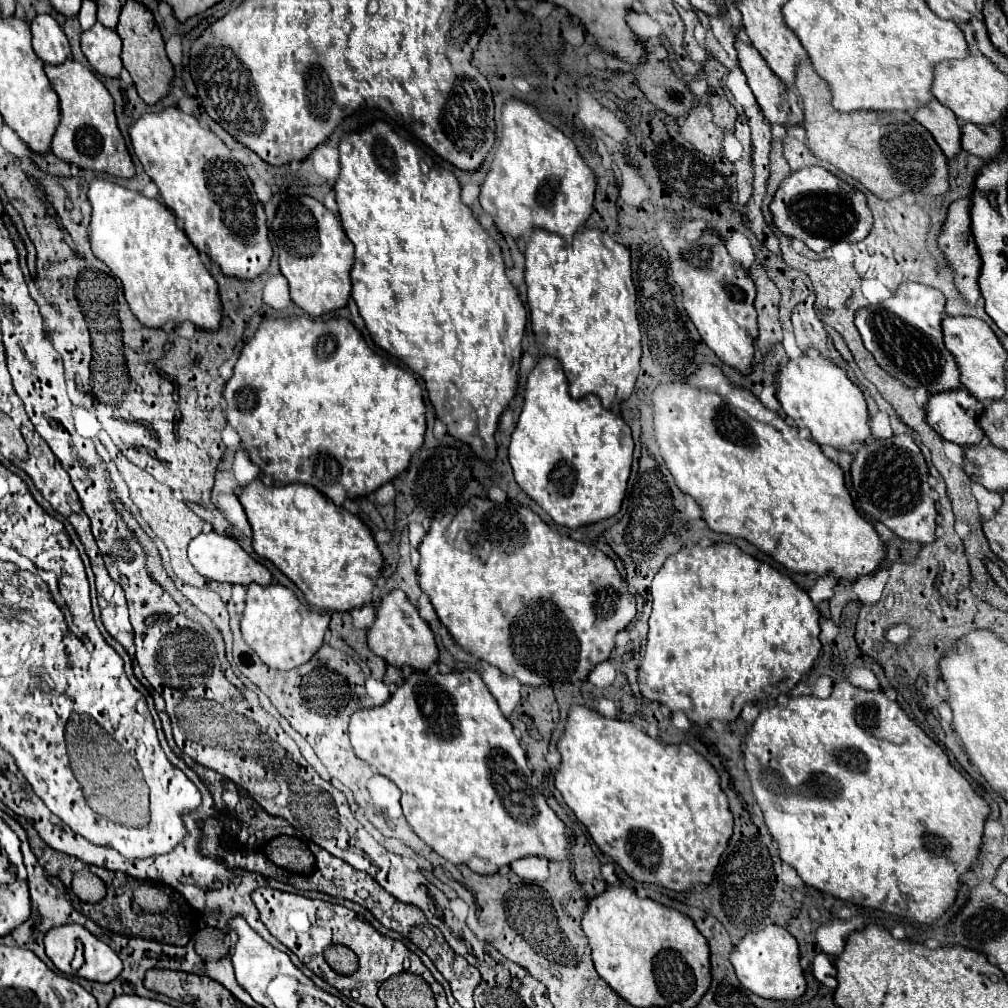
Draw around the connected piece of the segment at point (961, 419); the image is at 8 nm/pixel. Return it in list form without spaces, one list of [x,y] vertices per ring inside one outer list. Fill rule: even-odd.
[[[966,389],[932,393],[928,395],[926,423],[946,441],[966,447],[984,441],[976,421],[982,409],[984,405],[968,395]]]

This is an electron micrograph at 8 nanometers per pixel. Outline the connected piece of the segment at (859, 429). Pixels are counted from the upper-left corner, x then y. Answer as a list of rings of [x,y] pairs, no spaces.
[[[802,355],[788,361],[780,369],[778,401],[784,413],[800,427],[808,429],[818,445],[830,445],[834,449],[852,449],[858,443],[866,443],[872,433],[868,427],[868,407],[860,387],[856,387],[846,373],[828,363],[820,355]]]

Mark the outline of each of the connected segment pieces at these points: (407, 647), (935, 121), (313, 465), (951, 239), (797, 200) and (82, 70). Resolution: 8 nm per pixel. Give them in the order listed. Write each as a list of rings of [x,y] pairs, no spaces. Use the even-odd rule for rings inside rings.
[[[398,589],[382,597],[374,625],[368,629],[368,645],[378,657],[382,657],[386,663],[394,667],[408,665],[416,671],[428,671],[430,665],[438,661],[438,647],[434,633],[430,631],[428,623],[418,615],[418,609],[408,601],[406,593]]]
[[[932,99],[930,109],[928,105],[916,109],[914,119],[932,133],[932,137],[936,139],[936,143],[940,145],[940,149],[944,151],[948,159],[954,159],[962,151],[960,149],[960,135],[962,135],[960,123],[948,107],[942,107],[940,101]]]
[[[292,317],[284,319],[266,319],[256,335],[244,345],[236,365],[234,365],[234,375],[224,387],[224,399],[226,399],[226,419],[228,425],[234,427],[234,431],[240,435],[242,447],[248,451],[248,457],[254,465],[260,467],[264,475],[270,475],[276,483],[306,483],[316,487],[320,493],[330,497],[338,507],[346,499],[356,499],[356,497],[366,497],[374,493],[378,487],[384,483],[390,483],[394,477],[398,477],[402,471],[408,469],[410,459],[414,453],[422,447],[422,437],[426,431],[426,419],[424,419],[424,401],[422,401],[422,389],[418,381],[408,373],[402,371],[398,365],[392,365],[388,359],[380,357],[374,353],[360,333],[354,329],[354,325],[346,319],[332,319],[332,321],[322,321],[322,319],[310,319],[310,317],[298,317],[292,321]]]
[[[964,197],[964,199],[956,199],[950,207],[948,207],[948,219],[942,227],[942,233],[938,237],[938,247],[940,251],[946,255],[946,259],[950,261],[950,265],[956,271],[954,283],[956,287],[962,291],[962,295],[966,295],[966,301],[970,305],[974,305],[980,299],[980,287],[978,287],[978,275],[980,275],[980,267],[982,267],[982,259],[978,253],[978,247],[974,243],[974,235],[970,231],[970,205],[972,199]]]
[[[804,167],[792,171],[778,187],[770,213],[776,229],[792,239],[800,239],[802,233],[810,237],[822,237],[828,241],[858,241],[868,235],[872,227],[872,215],[866,199],[860,191],[840,181],[824,167]]]
[[[68,59],[62,67],[44,67],[50,87],[60,97],[62,121],[52,139],[52,153],[68,163],[78,165],[80,169],[92,169],[98,173],[108,173],[122,179],[134,177],[134,163],[126,149],[124,137],[116,125],[114,99],[102,81],[82,63]]]

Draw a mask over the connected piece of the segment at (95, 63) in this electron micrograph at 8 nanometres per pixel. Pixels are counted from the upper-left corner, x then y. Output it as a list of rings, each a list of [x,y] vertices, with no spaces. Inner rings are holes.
[[[96,23],[90,31],[82,33],[82,53],[86,55],[90,65],[104,77],[120,77],[120,49],[122,41],[118,33],[102,27],[102,23]]]

